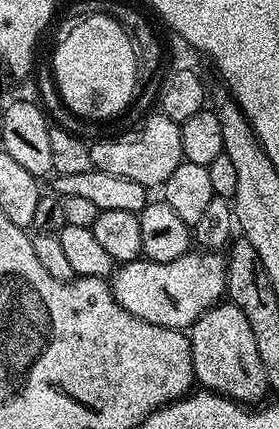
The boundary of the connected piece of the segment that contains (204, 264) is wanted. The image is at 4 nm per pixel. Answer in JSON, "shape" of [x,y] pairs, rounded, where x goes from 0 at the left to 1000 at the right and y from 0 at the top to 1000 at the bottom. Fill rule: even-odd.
{"shape":[[[681,580],[627,608],[541,613],[509,599],[477,613],[437,613],[401,634],[405,690],[484,739],[541,758],[674,767],[731,725],[810,695],[814,604],[771,585]]]}

